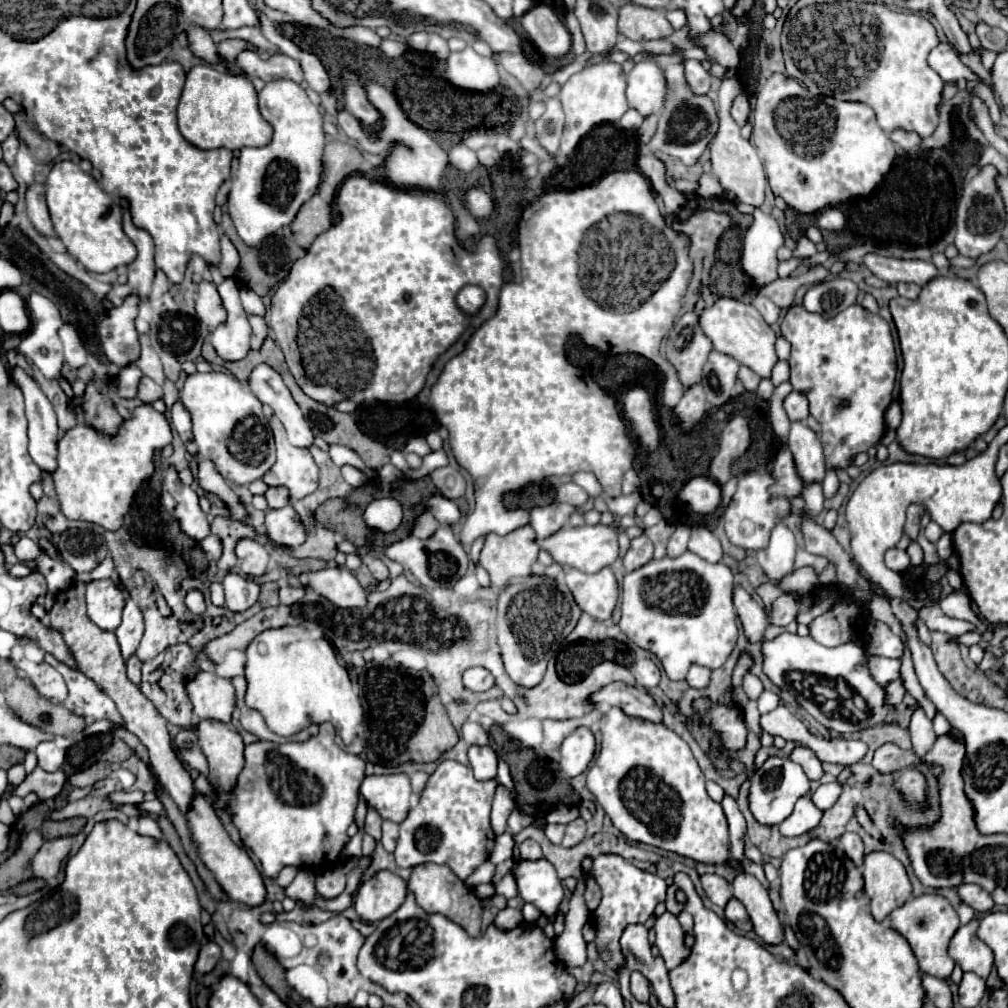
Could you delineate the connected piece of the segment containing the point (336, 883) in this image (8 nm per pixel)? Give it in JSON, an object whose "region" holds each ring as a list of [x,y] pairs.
{"region":[[[329,869],[317,875],[317,893],[323,899],[335,899],[345,891],[345,873],[341,869]]]}

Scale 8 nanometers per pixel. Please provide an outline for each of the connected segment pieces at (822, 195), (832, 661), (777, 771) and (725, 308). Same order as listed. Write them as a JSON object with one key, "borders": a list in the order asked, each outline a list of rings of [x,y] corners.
{"borders":[[[[781,73],[771,75],[757,91],[755,109],[751,115],[751,143],[763,157],[765,173],[771,191],[799,213],[817,213],[825,207],[835,207],[853,197],[865,197],[879,185],[895,161],[895,145],[875,121],[875,113],[863,103],[845,103],[825,95],[813,95],[795,79]]],[[[781,633],[775,639],[765,639],[761,643],[761,653],[763,653],[763,673],[771,679],[773,685],[777,685],[783,691],[795,691],[789,683],[787,683],[787,673],[791,671],[799,671],[799,673],[815,673],[827,679],[843,679],[851,691],[855,691],[857,695],[861,695],[869,707],[869,717],[863,723],[851,723],[851,721],[835,721],[835,719],[827,719],[825,713],[819,709],[819,705],[815,705],[815,701],[811,699],[803,699],[803,695],[795,695],[799,705],[809,711],[817,721],[821,721],[825,727],[831,727],[839,733],[845,731],[853,731],[853,729],[861,729],[861,727],[873,727],[873,725],[883,725],[889,721],[889,715],[895,711],[895,707],[885,705],[885,691],[881,685],[877,685],[869,671],[867,671],[867,653],[863,647],[857,647],[855,643],[845,643],[839,647],[823,647],[819,643],[815,643],[811,637],[799,637],[793,633]]],[[[769,757],[753,775],[751,775],[751,785],[749,785],[749,809],[753,817],[761,825],[779,825],[785,821],[793,805],[799,797],[809,793],[809,779],[803,773],[801,765],[795,765],[791,759],[781,759],[781,757]]],[[[721,297],[715,301],[715,305],[705,307],[699,313],[699,323],[703,333],[713,341],[713,349],[725,355],[731,355],[737,359],[741,365],[753,369],[759,377],[771,377],[771,369],[777,363],[777,353],[775,353],[775,333],[773,329],[759,317],[759,311],[749,305],[741,303],[737,299]]]]}

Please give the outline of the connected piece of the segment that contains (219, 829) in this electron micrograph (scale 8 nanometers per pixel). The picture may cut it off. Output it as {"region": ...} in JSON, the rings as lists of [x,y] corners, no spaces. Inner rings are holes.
{"region":[[[195,791],[195,797],[191,799],[191,813],[185,813],[185,819],[187,819],[187,825],[191,829],[191,839],[197,847],[197,853],[199,853],[201,861],[213,873],[215,881],[229,895],[229,899],[245,903],[249,907],[261,905],[265,901],[265,885],[263,885],[263,879],[261,879],[259,871],[255,869],[255,865],[253,865],[251,857],[247,855],[247,851],[241,851],[231,841],[229,833],[225,831],[223,823],[215,815],[213,807],[205,801],[205,797],[199,791]]]}

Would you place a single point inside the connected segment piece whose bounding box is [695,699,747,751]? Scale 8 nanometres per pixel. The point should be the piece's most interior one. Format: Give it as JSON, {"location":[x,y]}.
{"location":[727,720]}

